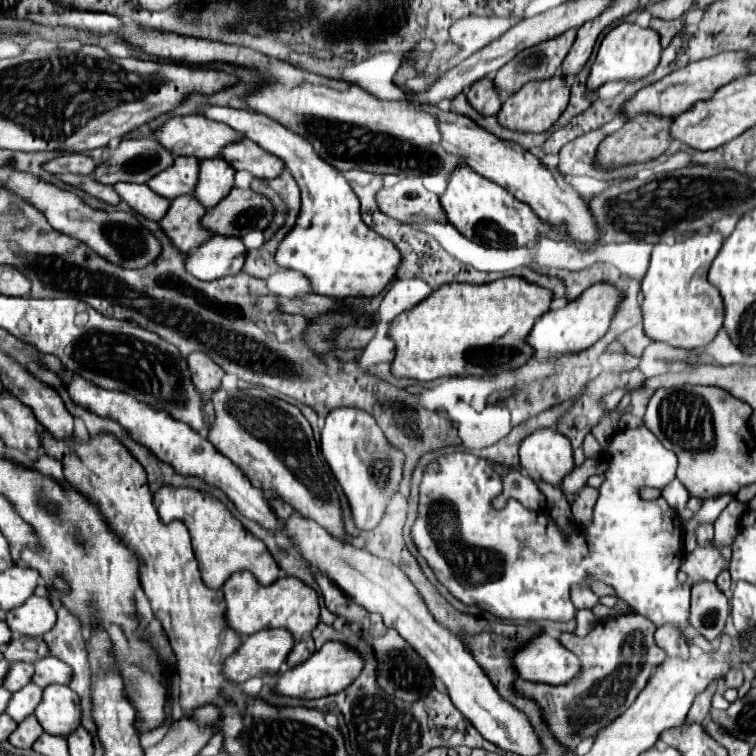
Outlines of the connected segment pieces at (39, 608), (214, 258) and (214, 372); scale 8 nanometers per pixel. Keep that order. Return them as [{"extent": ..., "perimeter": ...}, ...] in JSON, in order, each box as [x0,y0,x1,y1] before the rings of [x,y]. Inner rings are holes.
[{"extent":[6,597,56,637],"perimeter":[[[30,597],[22,607],[16,607],[6,617],[14,635],[42,637],[56,625],[56,611],[44,597]]]},{"extent":[188,237,248,281],"perimeter":[[[212,237],[196,251],[190,251],[188,271],[202,281],[220,279],[240,273],[248,257],[248,249],[240,237]]]},{"extent":[188,353,226,393],"perimeter":[[[190,353],[188,365],[192,373],[192,381],[200,393],[214,393],[222,387],[222,377],[226,375],[210,357],[204,353]]]}]

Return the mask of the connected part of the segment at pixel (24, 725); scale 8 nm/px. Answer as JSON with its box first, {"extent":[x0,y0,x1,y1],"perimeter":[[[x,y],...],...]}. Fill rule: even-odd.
{"extent":[8,715,44,749],"perimeter":[[[34,715],[26,717],[18,727],[16,731],[12,733],[12,737],[8,739],[12,745],[16,747],[22,747],[22,749],[30,749],[34,745],[34,741],[44,733],[44,729],[40,727],[40,723],[36,721]]]}

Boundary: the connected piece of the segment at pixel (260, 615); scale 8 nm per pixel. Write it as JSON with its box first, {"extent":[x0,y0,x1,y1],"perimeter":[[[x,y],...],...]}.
{"extent":[222,571,320,641],"perimeter":[[[238,571],[224,583],[222,591],[226,597],[228,623],[244,637],[262,629],[282,627],[282,629],[290,629],[294,633],[294,639],[300,641],[304,633],[310,633],[320,621],[318,593],[296,577],[280,577],[272,585],[264,587],[256,581],[256,577],[252,577],[252,573]]]}

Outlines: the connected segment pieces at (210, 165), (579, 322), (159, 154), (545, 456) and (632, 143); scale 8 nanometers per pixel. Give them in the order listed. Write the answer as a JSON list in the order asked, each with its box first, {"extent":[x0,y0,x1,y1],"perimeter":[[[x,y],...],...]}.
[{"extent":[194,157,234,209],"perimeter":[[[222,157],[200,161],[200,181],[196,185],[194,197],[204,203],[204,207],[212,209],[218,205],[234,187],[234,169]]]},{"extent":[528,281,624,357],"perimeter":[[[600,281],[600,283],[592,285],[588,291],[584,291],[578,299],[570,301],[566,307],[544,313],[536,321],[532,333],[528,335],[528,343],[536,349],[536,357],[548,357],[548,355],[558,355],[558,353],[576,353],[576,351],[588,349],[600,337],[604,337],[622,299],[624,299],[624,291],[620,291],[618,287],[614,287],[610,283]]]},{"extent":[94,139,174,185],"perimeter":[[[122,139],[112,151],[112,161],[98,163],[94,175],[104,185],[118,181],[148,183],[156,173],[172,165],[174,155],[156,139]]]},{"extent":[520,429,574,487],"perimeter":[[[538,429],[530,437],[526,437],[520,447],[520,467],[536,483],[550,483],[554,487],[560,487],[564,477],[574,469],[572,445],[564,435],[554,429]]]},{"extent":[596,117,672,171],"perimeter":[[[636,117],[636,121],[628,121],[620,131],[608,135],[600,143],[596,165],[608,171],[626,163],[642,163],[660,157],[672,145],[672,137],[668,137],[668,125],[672,125],[672,117]]]}]

